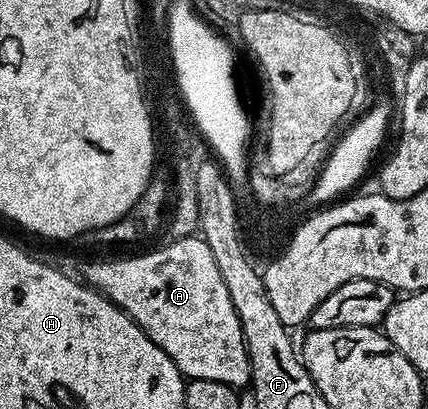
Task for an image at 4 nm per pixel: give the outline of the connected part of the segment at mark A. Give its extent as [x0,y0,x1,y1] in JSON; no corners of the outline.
[83,235,252,391]

